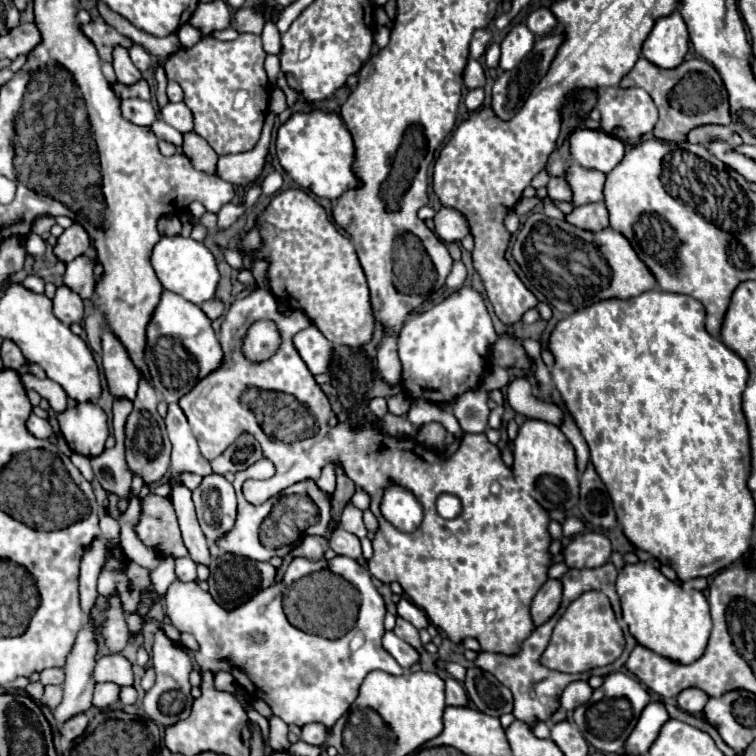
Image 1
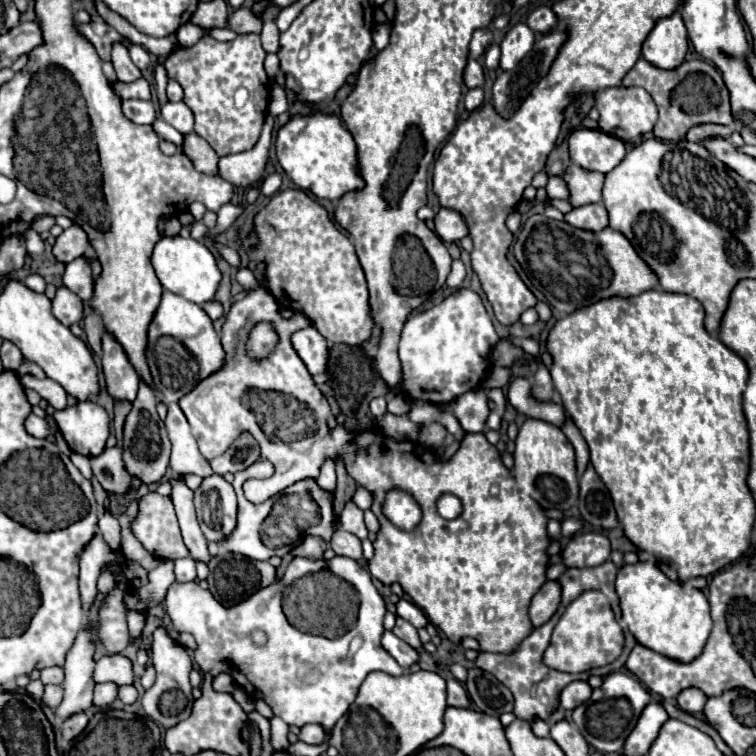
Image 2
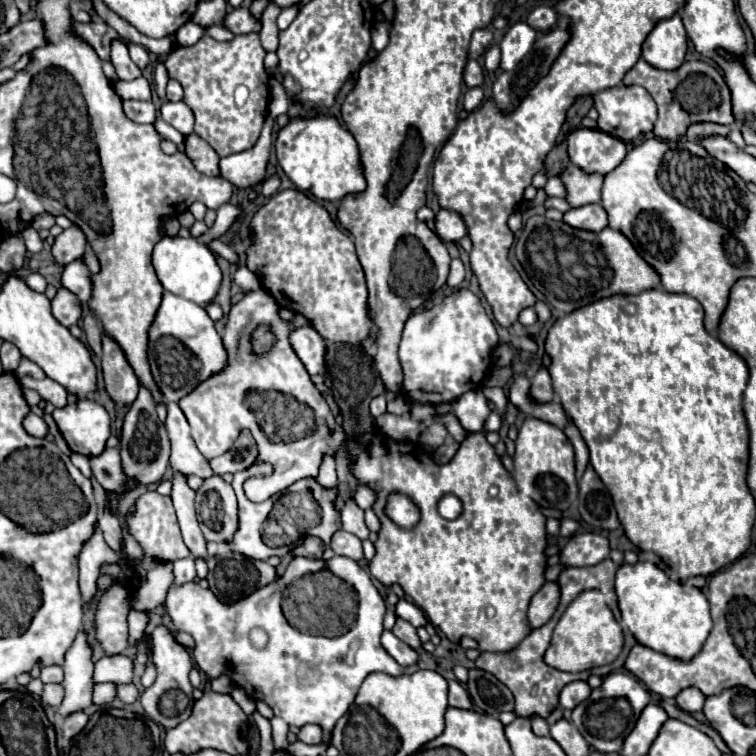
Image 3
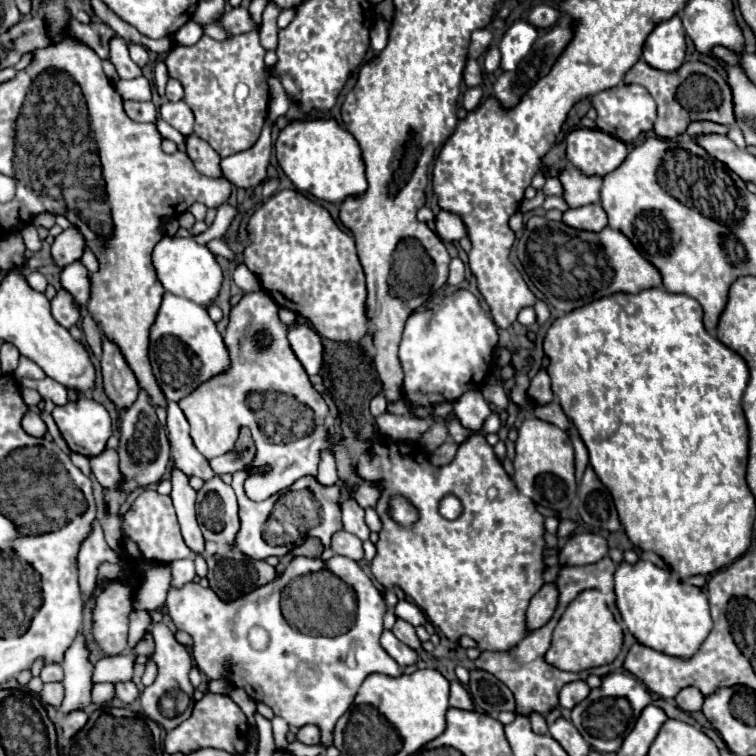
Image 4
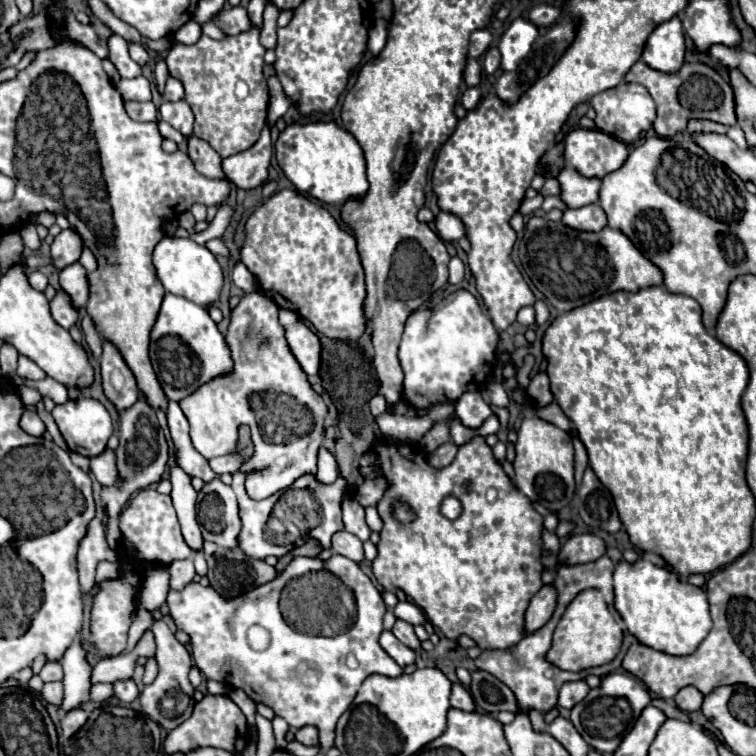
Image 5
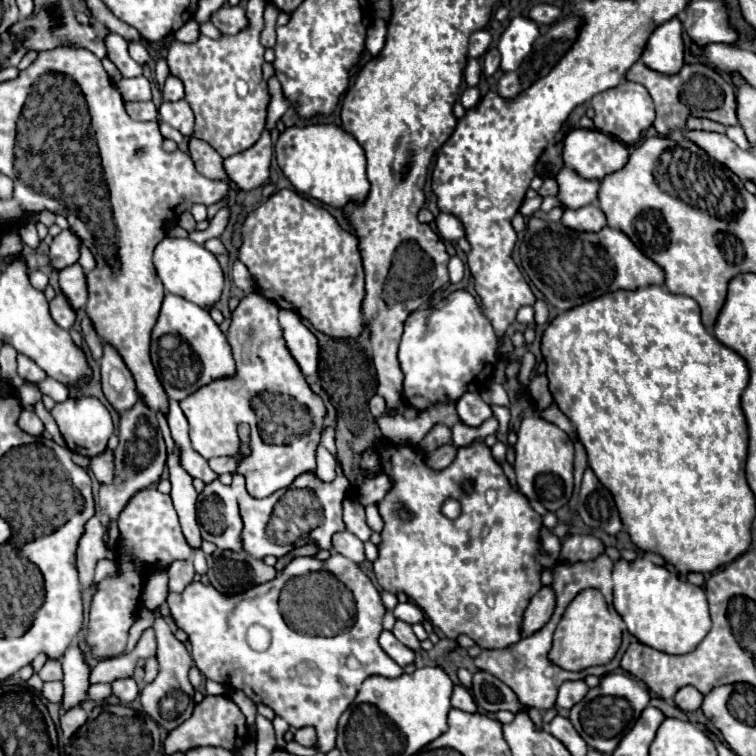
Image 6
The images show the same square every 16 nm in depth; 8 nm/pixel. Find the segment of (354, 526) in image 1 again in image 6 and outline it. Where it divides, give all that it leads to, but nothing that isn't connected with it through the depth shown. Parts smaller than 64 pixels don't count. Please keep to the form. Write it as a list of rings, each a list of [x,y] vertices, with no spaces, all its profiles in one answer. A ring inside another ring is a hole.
[[[356,500],[344,502],[344,524],[346,524],[346,530],[356,534],[362,542],[370,540],[372,530],[368,528],[368,524],[364,520],[364,508]]]

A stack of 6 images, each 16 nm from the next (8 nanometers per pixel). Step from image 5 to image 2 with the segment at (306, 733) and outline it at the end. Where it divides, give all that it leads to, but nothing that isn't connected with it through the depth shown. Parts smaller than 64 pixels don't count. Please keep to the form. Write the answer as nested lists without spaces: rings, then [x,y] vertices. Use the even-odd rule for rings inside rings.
[[[306,724],[300,730],[300,740],[306,744],[324,744],[326,742],[326,730],[322,724]]]

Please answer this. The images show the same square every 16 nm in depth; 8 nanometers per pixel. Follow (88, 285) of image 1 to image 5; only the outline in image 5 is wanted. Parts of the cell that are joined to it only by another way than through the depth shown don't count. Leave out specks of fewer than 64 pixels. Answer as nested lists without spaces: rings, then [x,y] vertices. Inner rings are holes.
[[[80,262],[70,264],[68,268],[64,268],[60,272],[60,286],[62,286],[62,290],[66,290],[72,296],[72,302],[76,308],[86,306],[88,294],[90,294],[88,292],[88,276]]]

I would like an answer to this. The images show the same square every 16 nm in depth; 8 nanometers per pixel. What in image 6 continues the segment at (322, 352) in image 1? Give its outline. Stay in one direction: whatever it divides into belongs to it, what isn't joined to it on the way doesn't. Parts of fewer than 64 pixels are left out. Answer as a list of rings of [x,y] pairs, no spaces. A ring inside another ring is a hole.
[[[280,310],[280,326],[284,330],[284,340],[288,344],[288,350],[292,352],[294,360],[302,368],[304,374],[316,374],[318,372],[318,356],[320,356],[320,344],[318,338],[302,324],[300,316],[292,310]]]

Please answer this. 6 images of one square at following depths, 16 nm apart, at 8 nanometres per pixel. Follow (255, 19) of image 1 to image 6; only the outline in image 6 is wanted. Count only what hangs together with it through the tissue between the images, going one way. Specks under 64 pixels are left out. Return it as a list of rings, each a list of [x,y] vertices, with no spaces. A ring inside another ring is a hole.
[[[224,6],[210,18],[210,22],[216,28],[220,28],[224,34],[238,34],[250,26],[246,18],[246,10],[242,6],[234,6],[234,8]]]

